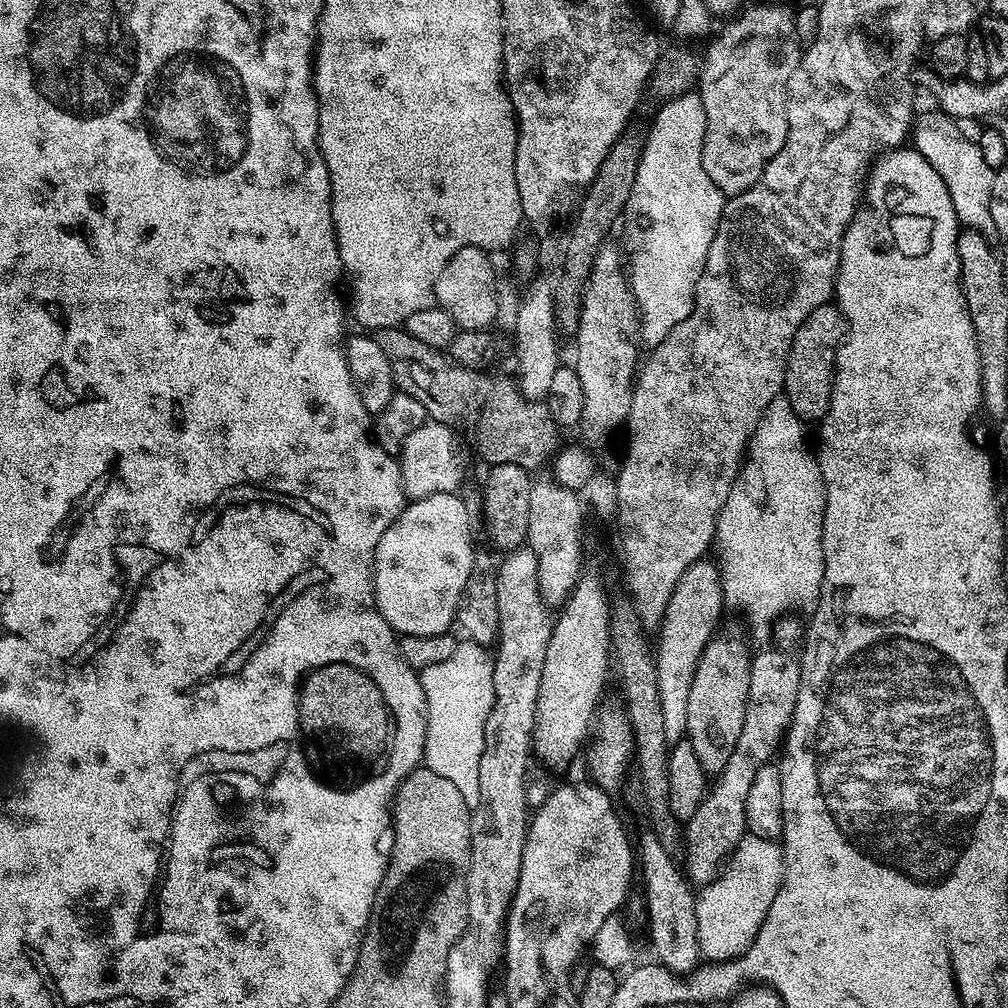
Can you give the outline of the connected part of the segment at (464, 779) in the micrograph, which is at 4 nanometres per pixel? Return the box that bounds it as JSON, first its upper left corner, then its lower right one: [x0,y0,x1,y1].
[418,642,494,809]

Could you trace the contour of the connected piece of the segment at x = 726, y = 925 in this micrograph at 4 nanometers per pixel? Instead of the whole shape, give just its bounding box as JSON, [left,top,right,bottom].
[696,834,784,961]

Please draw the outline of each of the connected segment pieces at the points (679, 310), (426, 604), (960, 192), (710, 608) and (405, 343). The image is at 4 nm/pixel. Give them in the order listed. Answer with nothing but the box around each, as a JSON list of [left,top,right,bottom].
[[622,91,726,346],[374,492,478,636],[914,110,996,238],[654,558,725,742],[375,327,562,470]]

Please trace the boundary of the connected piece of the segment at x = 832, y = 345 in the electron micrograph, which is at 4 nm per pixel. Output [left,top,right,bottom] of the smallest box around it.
[783,302,846,422]

